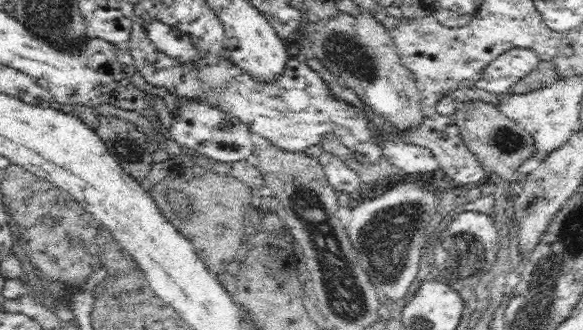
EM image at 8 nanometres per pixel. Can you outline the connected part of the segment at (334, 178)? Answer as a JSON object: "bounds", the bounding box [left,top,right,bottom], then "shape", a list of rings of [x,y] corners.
{"bounds":[317,150,360,194],"shape":[[[326,150],[317,158],[322,165],[329,183],[337,192],[350,194],[360,186],[360,178],[357,172],[345,165],[344,161]]]}

